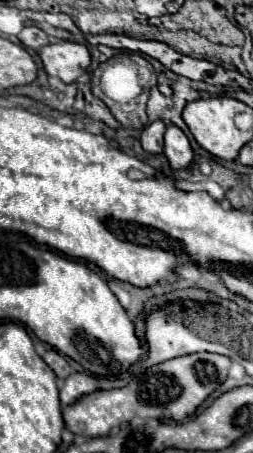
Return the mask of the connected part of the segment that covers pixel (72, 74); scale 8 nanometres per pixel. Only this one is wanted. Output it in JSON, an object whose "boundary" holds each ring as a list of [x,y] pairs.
{"boundary":[[[59,41],[53,45],[45,45],[39,57],[43,61],[45,73],[49,77],[61,79],[63,83],[75,83],[91,63],[87,47],[75,41]]]}

